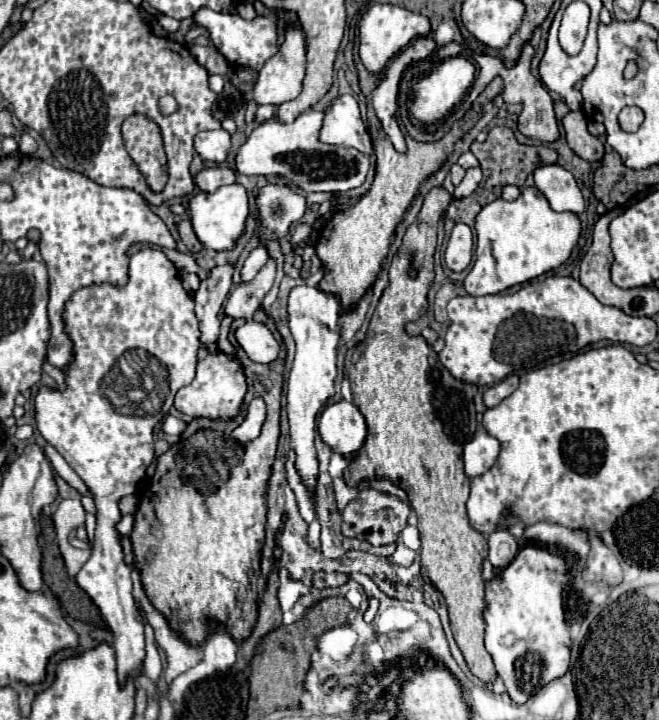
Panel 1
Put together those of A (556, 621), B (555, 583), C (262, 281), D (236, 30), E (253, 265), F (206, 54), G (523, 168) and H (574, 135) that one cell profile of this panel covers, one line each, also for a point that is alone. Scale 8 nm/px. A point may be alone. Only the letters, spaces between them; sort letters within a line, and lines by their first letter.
A B
C
D
E
F
G
H

